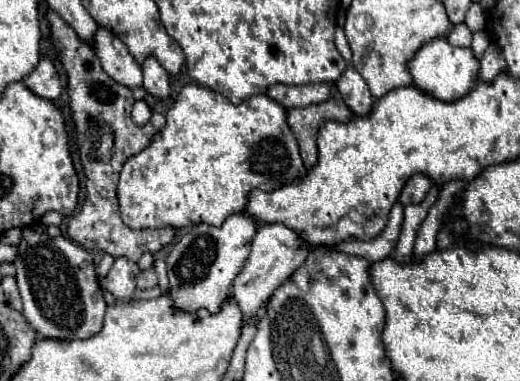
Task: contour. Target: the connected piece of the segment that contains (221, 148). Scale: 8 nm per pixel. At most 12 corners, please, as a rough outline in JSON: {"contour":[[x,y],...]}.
{"contour":[[194,83],[124,163],[132,229],[220,227],[308,169],[276,99]]}

